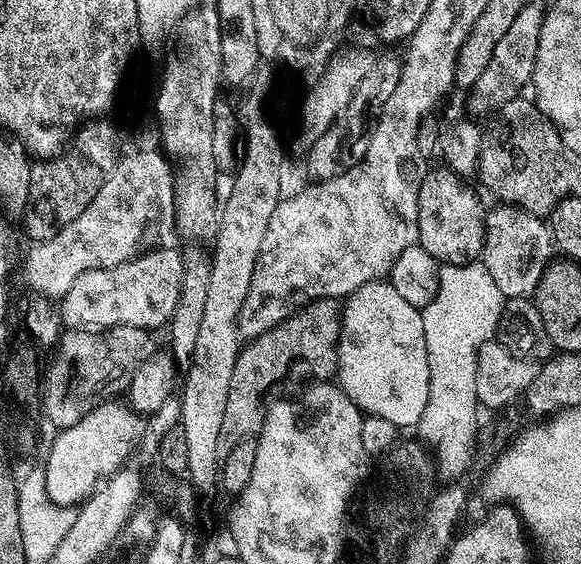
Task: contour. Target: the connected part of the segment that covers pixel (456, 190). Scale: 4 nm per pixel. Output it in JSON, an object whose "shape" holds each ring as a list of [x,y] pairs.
{"shape":[[[439,168],[421,175],[418,184],[418,217],[416,219],[416,242],[437,259],[439,263],[473,263],[482,253],[484,207],[472,191],[462,186],[463,179],[451,170]]]}

